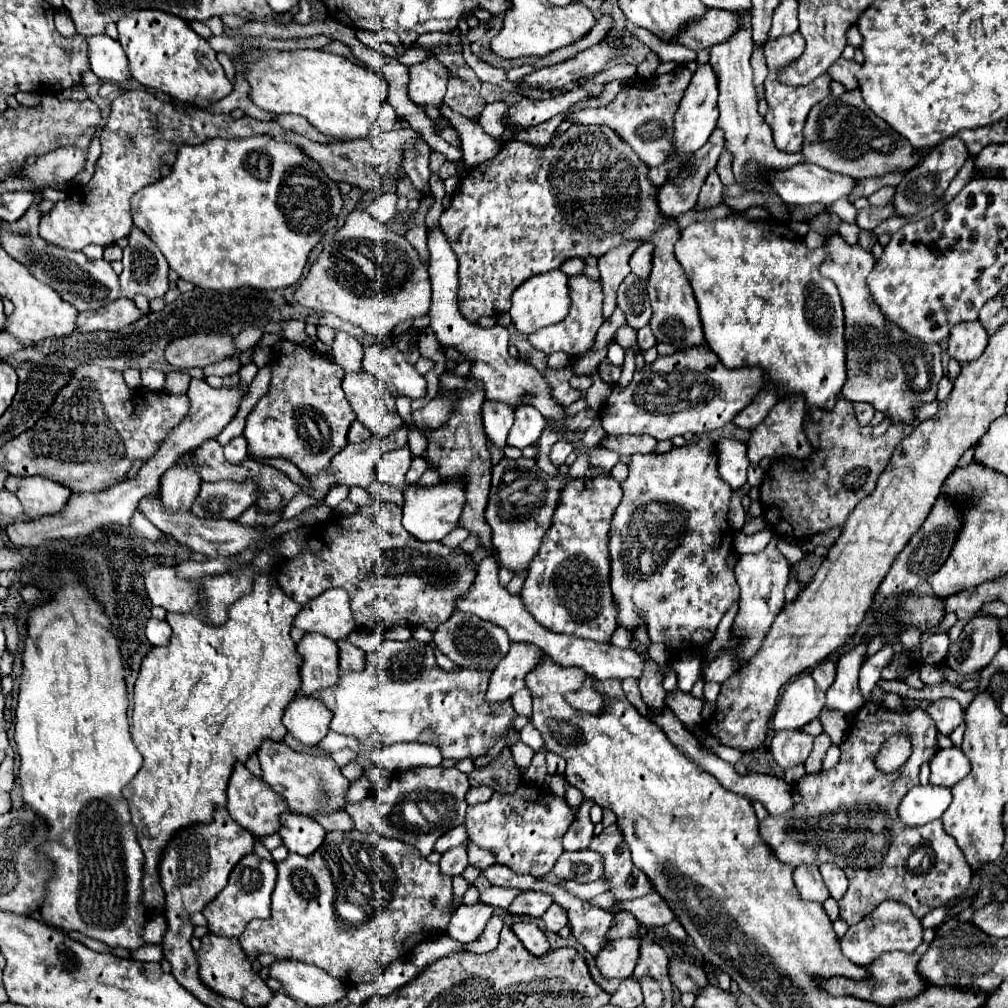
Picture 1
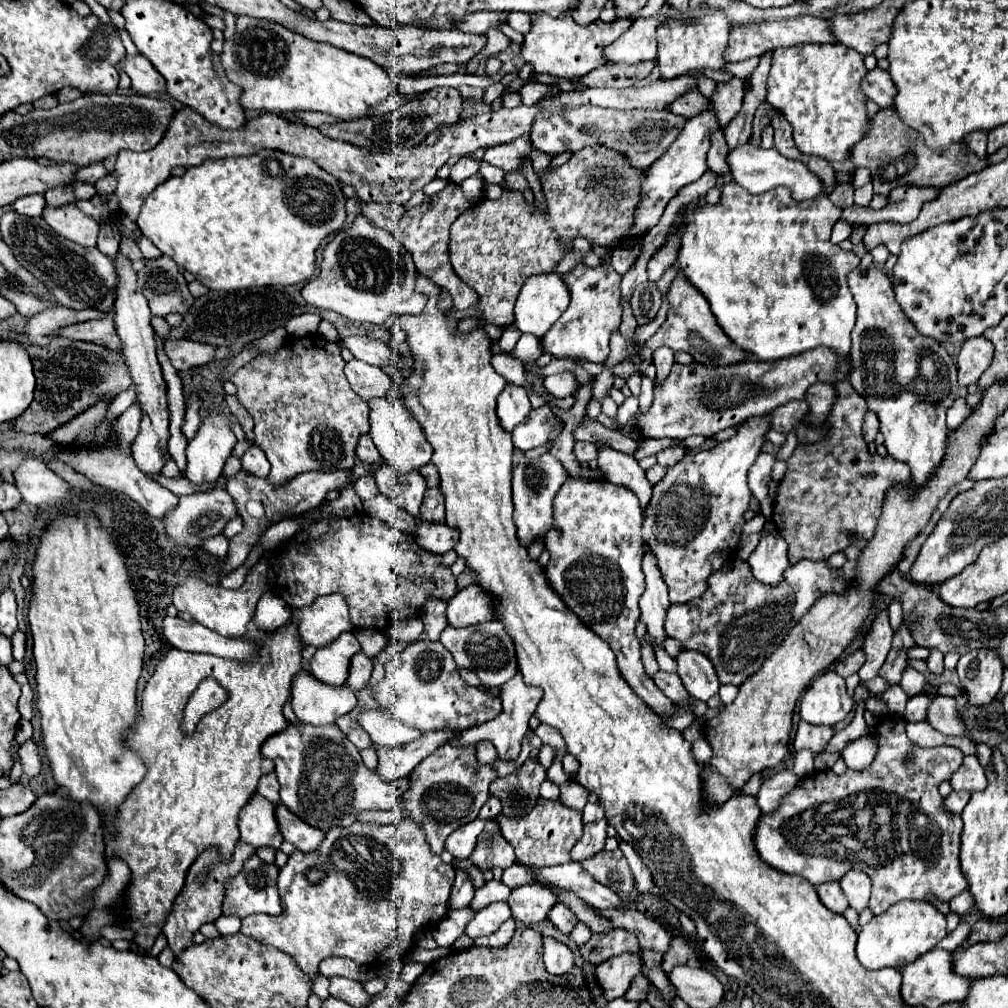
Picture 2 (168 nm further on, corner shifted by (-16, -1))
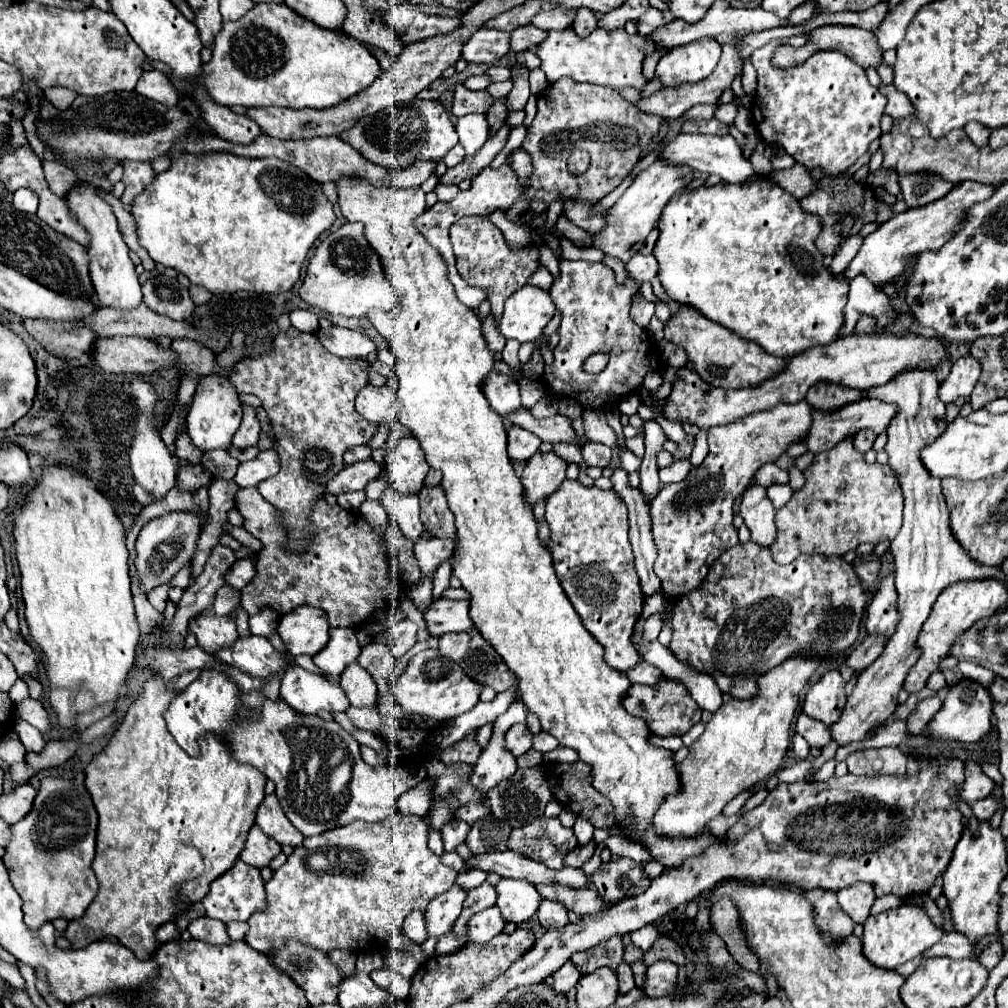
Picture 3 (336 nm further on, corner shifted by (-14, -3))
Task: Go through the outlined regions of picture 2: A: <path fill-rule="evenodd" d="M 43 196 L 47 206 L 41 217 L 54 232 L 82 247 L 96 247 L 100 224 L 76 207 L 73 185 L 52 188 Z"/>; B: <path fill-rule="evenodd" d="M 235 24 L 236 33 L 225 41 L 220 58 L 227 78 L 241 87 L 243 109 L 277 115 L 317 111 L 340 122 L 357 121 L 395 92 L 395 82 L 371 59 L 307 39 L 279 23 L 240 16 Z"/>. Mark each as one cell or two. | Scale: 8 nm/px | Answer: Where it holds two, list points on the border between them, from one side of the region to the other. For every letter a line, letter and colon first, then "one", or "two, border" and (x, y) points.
A: two, border (74, 204), (68, 203), (54, 207), (46, 206)
B: one

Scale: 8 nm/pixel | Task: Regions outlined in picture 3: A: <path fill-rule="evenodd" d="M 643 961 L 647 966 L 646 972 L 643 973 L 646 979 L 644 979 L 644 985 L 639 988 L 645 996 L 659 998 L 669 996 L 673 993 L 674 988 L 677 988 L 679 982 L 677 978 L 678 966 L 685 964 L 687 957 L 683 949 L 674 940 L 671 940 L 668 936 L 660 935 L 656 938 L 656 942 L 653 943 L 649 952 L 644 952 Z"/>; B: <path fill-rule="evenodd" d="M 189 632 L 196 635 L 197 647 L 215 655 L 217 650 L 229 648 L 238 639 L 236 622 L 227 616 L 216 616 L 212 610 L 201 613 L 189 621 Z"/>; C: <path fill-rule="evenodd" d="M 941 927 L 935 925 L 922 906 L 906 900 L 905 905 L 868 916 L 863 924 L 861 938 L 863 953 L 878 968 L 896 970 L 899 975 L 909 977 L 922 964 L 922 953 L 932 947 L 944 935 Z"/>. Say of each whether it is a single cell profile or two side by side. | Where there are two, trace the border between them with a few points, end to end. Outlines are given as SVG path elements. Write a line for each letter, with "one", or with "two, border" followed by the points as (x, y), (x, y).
A: two, border (647, 966), (661, 958), (669, 959), (677, 966)
B: one
C: two, border (921, 955), (918, 954), (894, 969)

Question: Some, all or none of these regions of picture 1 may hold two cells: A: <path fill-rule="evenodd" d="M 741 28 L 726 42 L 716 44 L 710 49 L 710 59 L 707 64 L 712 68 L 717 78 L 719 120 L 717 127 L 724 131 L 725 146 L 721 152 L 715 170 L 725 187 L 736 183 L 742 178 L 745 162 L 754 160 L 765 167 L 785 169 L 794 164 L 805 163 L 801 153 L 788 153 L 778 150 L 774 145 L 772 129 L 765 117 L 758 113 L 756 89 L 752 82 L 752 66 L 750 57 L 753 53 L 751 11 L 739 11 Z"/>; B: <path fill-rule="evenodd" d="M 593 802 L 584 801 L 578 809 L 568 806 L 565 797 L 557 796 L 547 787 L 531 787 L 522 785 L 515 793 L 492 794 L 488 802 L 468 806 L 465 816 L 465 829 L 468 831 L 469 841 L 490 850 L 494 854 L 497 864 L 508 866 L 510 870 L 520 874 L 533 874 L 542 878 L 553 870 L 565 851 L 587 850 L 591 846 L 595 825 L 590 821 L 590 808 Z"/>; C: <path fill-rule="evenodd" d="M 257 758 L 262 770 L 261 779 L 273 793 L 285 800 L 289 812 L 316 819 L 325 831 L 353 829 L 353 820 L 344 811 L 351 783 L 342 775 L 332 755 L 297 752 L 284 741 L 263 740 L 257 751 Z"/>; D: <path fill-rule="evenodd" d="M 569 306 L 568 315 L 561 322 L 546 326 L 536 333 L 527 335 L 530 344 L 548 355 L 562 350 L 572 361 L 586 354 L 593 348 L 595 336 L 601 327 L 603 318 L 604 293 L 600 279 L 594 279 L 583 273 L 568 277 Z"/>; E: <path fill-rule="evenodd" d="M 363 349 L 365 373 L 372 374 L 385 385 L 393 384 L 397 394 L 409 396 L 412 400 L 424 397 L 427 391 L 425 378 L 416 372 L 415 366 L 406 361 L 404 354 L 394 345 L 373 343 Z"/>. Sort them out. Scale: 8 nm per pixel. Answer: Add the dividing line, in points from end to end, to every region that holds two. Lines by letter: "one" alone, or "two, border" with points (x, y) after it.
A: two, border (725, 149), (732, 156), (732, 172), (737, 180)
B: two, border (577, 809), (574, 820), (561, 838), (560, 844), (564, 851)
C: two, border (343, 810), (340, 809), (330, 814), (319, 814), (314, 818)
D: one
E: one

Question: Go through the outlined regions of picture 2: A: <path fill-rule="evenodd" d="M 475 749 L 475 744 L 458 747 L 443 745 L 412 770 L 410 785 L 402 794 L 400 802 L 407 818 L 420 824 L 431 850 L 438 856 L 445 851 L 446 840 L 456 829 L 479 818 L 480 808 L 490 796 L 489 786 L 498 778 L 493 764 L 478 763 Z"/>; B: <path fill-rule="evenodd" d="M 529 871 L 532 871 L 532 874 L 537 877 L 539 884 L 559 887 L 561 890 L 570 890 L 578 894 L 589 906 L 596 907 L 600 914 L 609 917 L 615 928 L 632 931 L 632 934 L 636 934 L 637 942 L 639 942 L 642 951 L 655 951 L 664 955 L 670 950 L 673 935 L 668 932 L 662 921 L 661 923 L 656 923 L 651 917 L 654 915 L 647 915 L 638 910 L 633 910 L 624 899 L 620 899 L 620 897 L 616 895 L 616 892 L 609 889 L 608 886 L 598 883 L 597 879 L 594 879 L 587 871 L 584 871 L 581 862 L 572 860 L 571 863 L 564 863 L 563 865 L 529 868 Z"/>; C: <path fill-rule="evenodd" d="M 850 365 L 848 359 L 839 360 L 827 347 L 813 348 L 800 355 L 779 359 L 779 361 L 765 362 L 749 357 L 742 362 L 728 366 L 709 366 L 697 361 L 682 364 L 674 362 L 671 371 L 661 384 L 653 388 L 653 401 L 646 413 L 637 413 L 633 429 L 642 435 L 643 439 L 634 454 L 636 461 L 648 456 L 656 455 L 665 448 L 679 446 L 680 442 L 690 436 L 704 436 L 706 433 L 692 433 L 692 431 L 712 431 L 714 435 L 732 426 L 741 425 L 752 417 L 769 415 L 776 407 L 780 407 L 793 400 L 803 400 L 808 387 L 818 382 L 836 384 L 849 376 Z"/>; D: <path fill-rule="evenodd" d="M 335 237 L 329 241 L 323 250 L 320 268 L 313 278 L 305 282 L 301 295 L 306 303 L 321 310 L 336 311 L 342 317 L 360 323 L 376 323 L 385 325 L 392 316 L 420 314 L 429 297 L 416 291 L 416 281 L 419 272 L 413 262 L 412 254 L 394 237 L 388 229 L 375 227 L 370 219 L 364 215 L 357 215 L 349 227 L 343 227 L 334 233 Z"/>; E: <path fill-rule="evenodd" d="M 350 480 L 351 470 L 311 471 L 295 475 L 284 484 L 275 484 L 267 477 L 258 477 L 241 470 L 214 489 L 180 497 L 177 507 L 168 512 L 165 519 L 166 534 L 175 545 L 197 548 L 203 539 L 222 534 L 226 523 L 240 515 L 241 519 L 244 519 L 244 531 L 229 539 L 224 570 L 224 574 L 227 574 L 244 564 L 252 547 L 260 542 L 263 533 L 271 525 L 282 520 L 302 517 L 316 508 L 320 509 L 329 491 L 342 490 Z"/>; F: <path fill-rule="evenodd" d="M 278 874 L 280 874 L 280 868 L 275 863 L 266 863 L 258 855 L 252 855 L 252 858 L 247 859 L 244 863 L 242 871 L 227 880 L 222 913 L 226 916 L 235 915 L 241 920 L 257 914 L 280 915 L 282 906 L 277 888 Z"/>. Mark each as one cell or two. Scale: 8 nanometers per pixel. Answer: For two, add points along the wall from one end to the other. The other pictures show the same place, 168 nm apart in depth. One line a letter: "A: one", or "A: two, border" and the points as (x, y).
A: one
B: two, border (599, 910), (616, 909), (632, 910)
C: two, border (643, 438), (668, 436), (678, 437), (681, 440)
D: one
E: two, border (223, 483), (231, 494), (239, 514)
F: one

